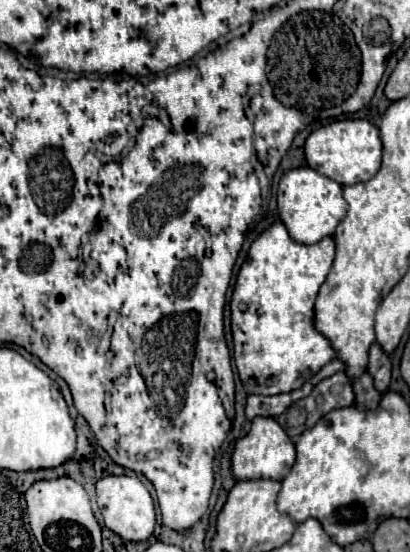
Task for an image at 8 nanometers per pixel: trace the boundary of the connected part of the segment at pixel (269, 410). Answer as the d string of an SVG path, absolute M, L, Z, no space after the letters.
M304 384L302 388L288 392L288 394L278 394L278 396L248 396L246 400L246 418L254 420L256 416L278 416L282 414L292 402L304 398L306 394L310 394L310 390L314 388L314 384Z

